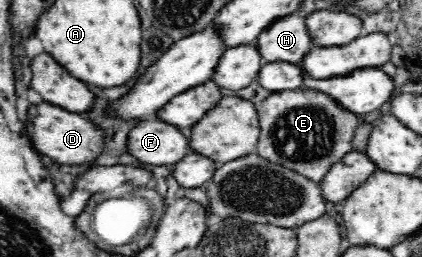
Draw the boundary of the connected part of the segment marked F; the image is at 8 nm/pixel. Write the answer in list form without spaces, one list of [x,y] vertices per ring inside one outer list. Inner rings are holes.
[[[154,117],[141,120],[127,135],[128,153],[139,166],[169,166],[188,155],[184,130]]]

